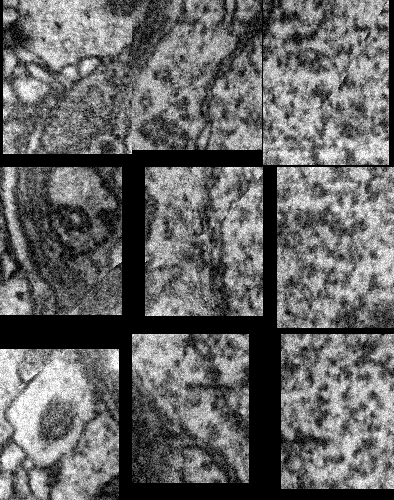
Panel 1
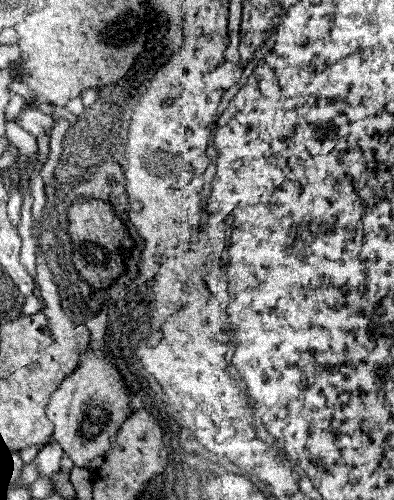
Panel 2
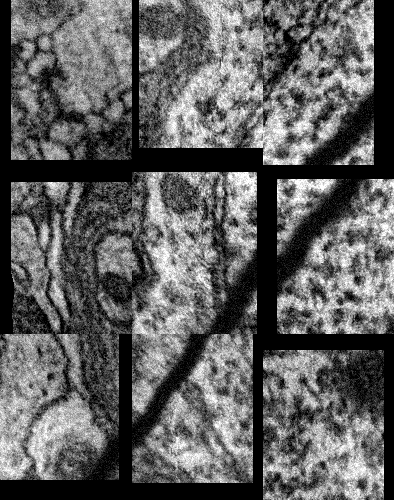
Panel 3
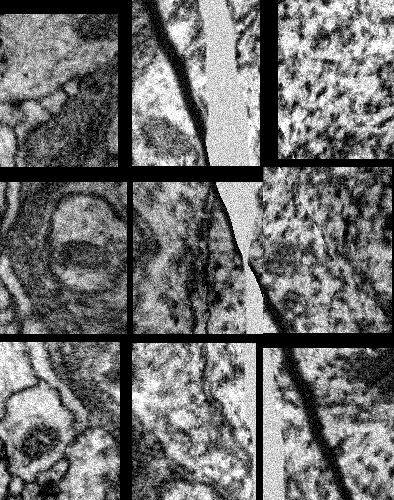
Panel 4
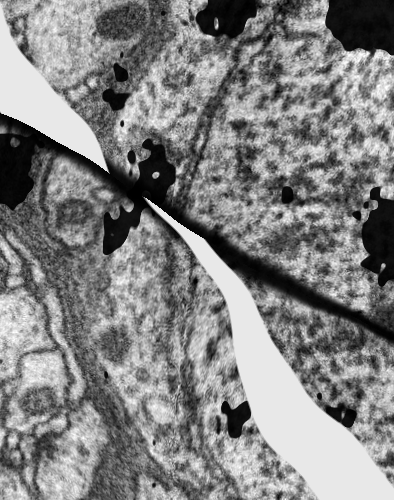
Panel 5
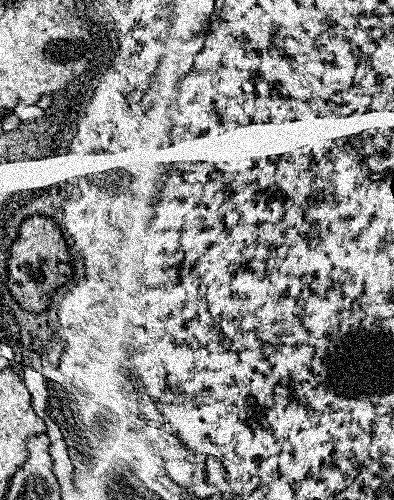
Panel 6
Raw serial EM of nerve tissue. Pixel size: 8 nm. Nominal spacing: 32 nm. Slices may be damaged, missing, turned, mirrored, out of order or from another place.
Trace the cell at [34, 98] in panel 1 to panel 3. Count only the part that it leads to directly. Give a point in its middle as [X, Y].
[65, 130]

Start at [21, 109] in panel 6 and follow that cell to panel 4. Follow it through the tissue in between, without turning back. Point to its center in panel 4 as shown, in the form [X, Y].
[53, 103]

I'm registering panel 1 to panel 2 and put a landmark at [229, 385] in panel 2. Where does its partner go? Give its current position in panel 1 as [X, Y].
[190, 355]

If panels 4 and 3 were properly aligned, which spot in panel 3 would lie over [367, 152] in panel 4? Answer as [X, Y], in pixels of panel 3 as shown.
[375, 211]

